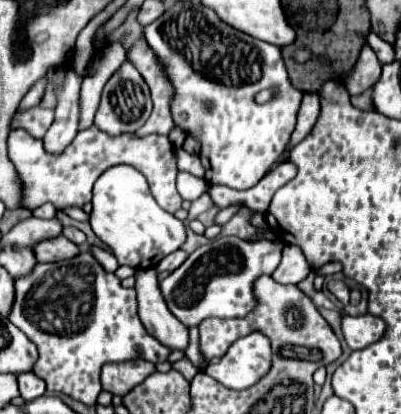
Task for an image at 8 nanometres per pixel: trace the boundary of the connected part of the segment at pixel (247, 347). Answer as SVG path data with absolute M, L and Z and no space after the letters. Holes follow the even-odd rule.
M253 332L237 339L221 361L217 365L209 365L205 373L229 389L247 389L269 371L271 355L270 340L262 333ZM257 355L263 357L257 359Z

